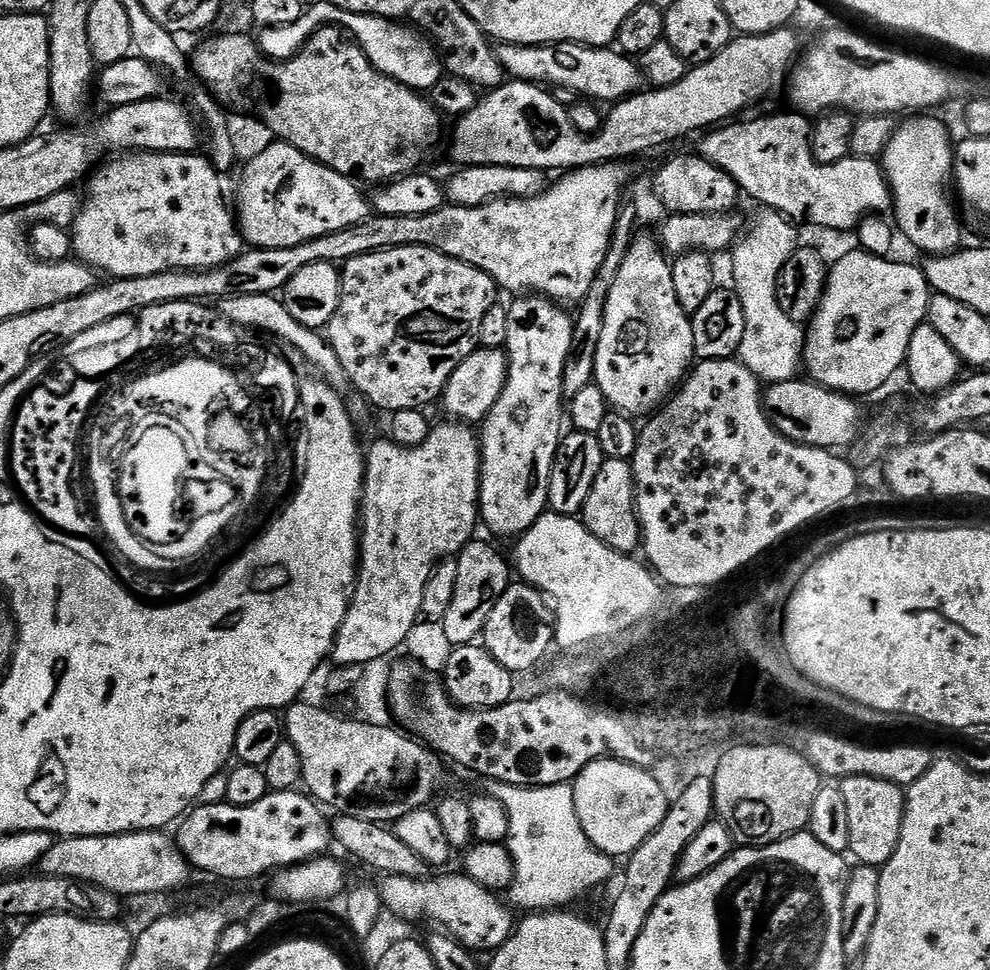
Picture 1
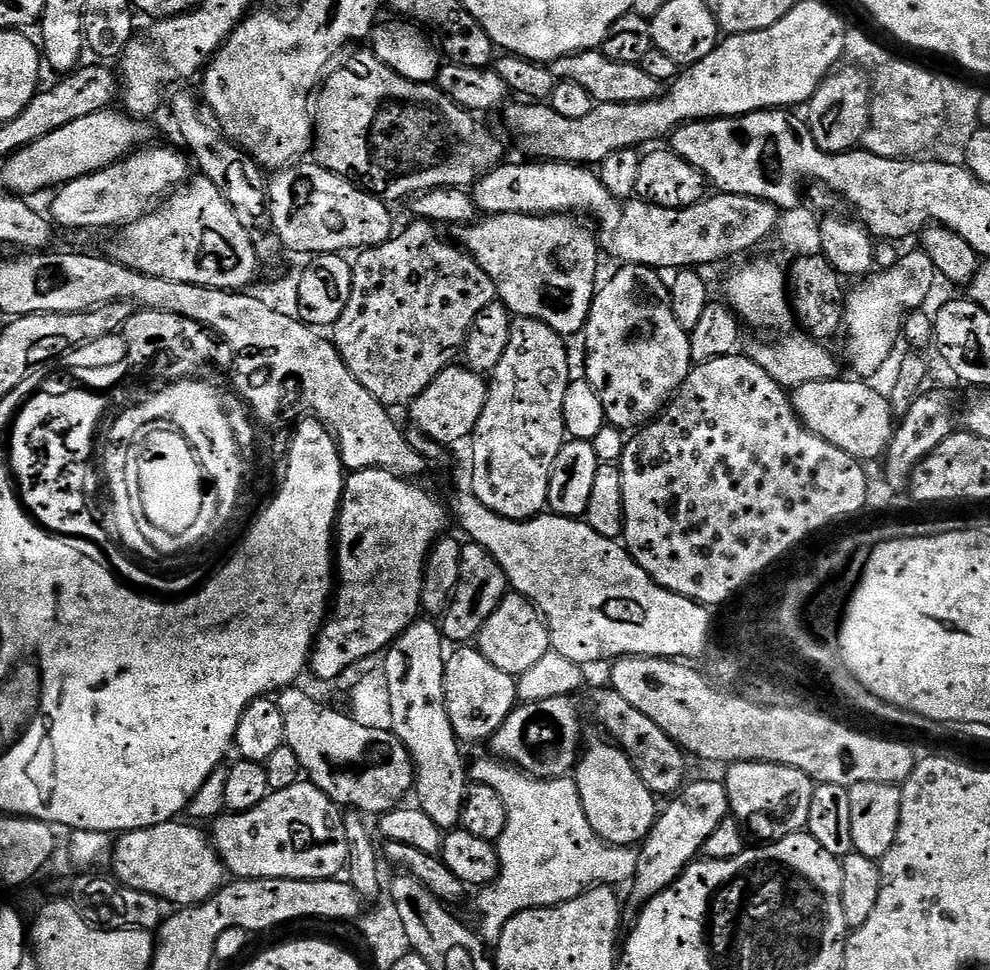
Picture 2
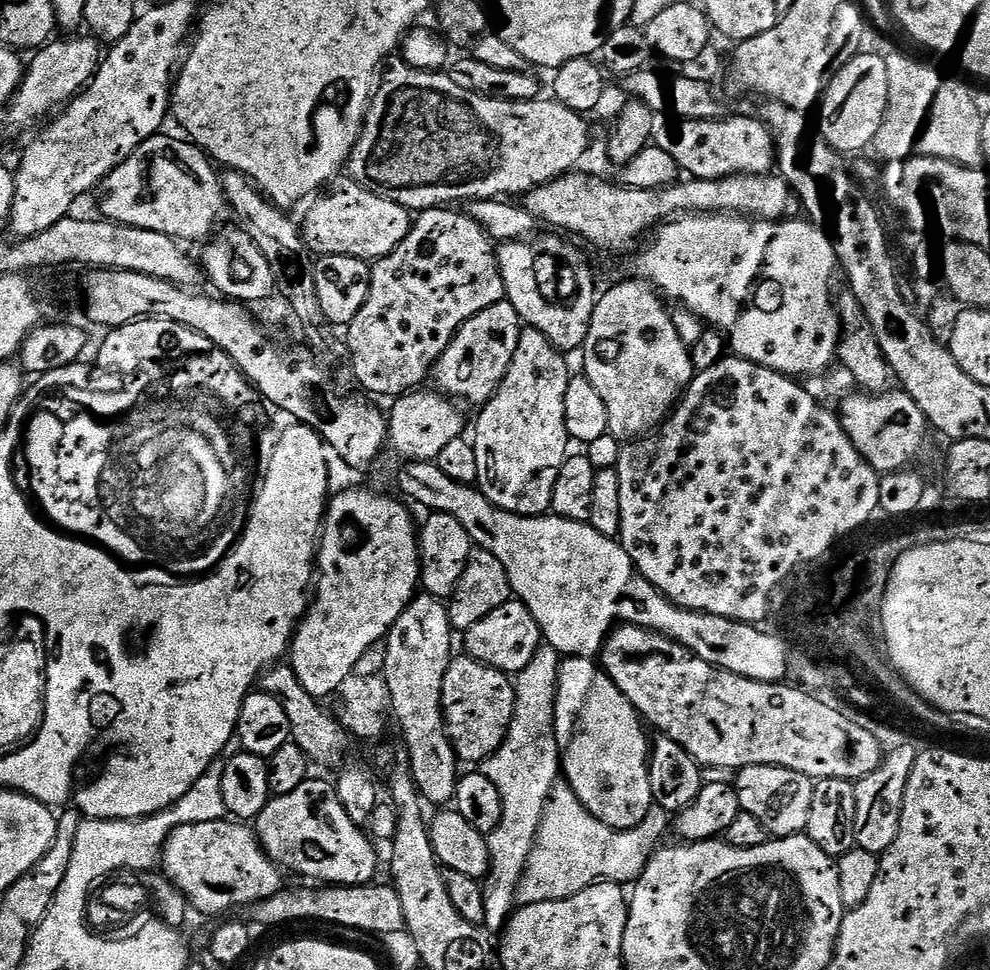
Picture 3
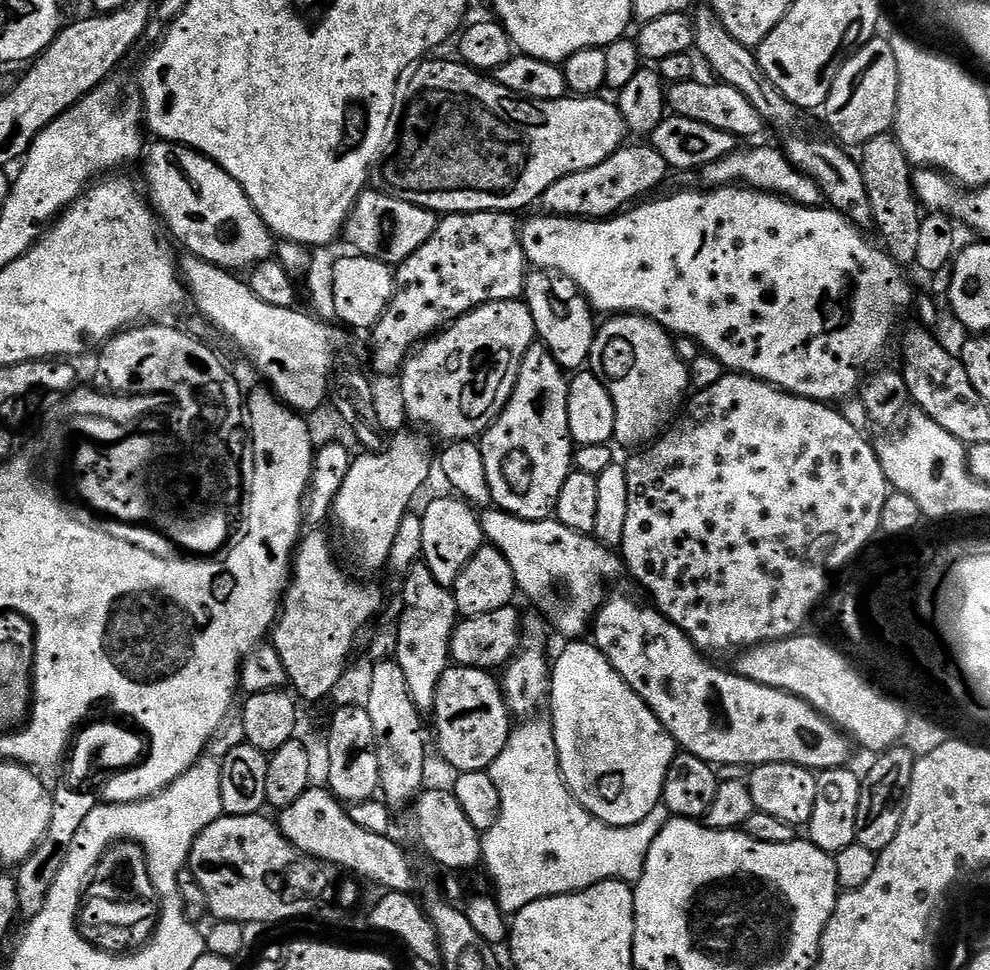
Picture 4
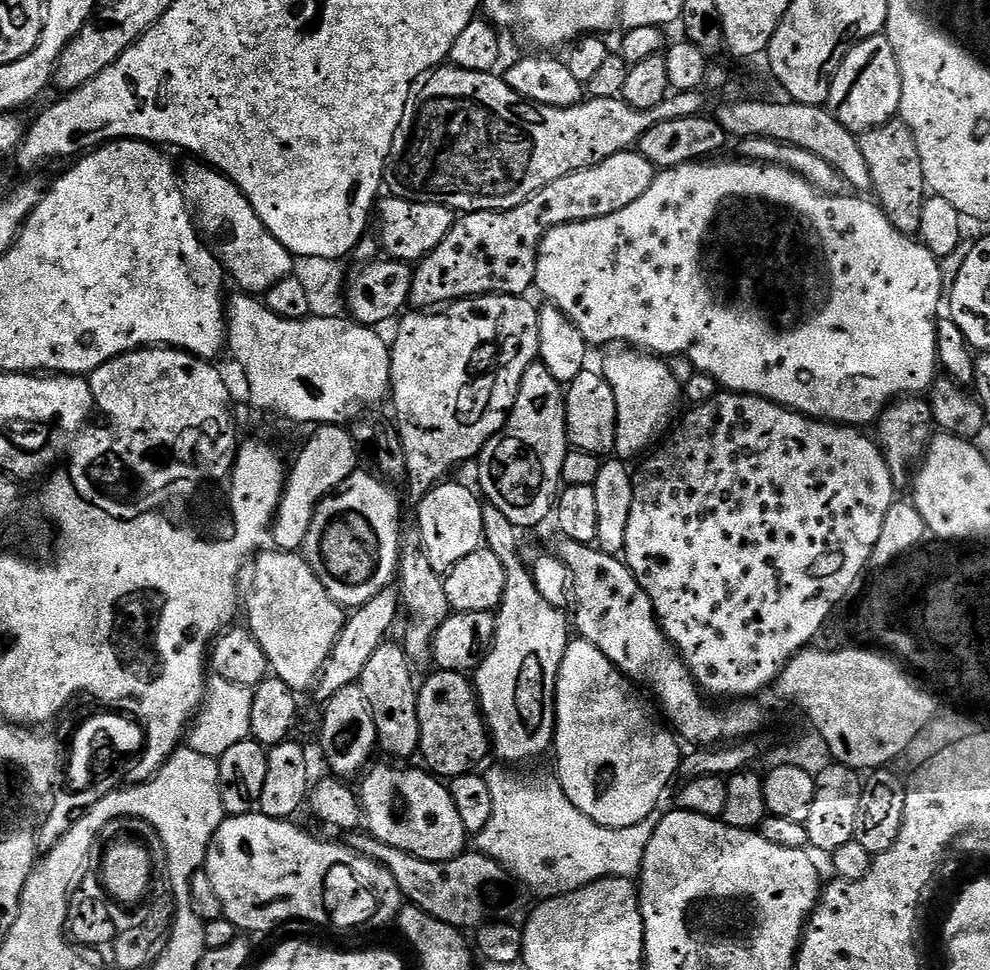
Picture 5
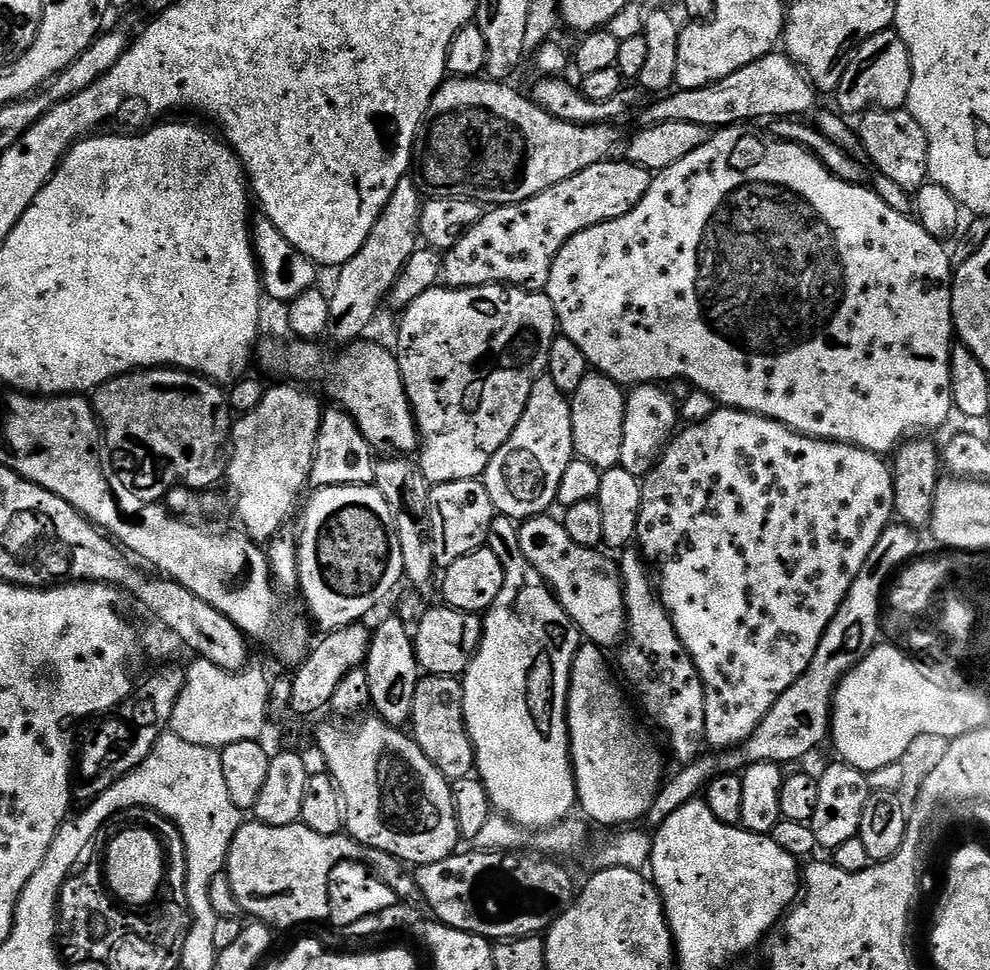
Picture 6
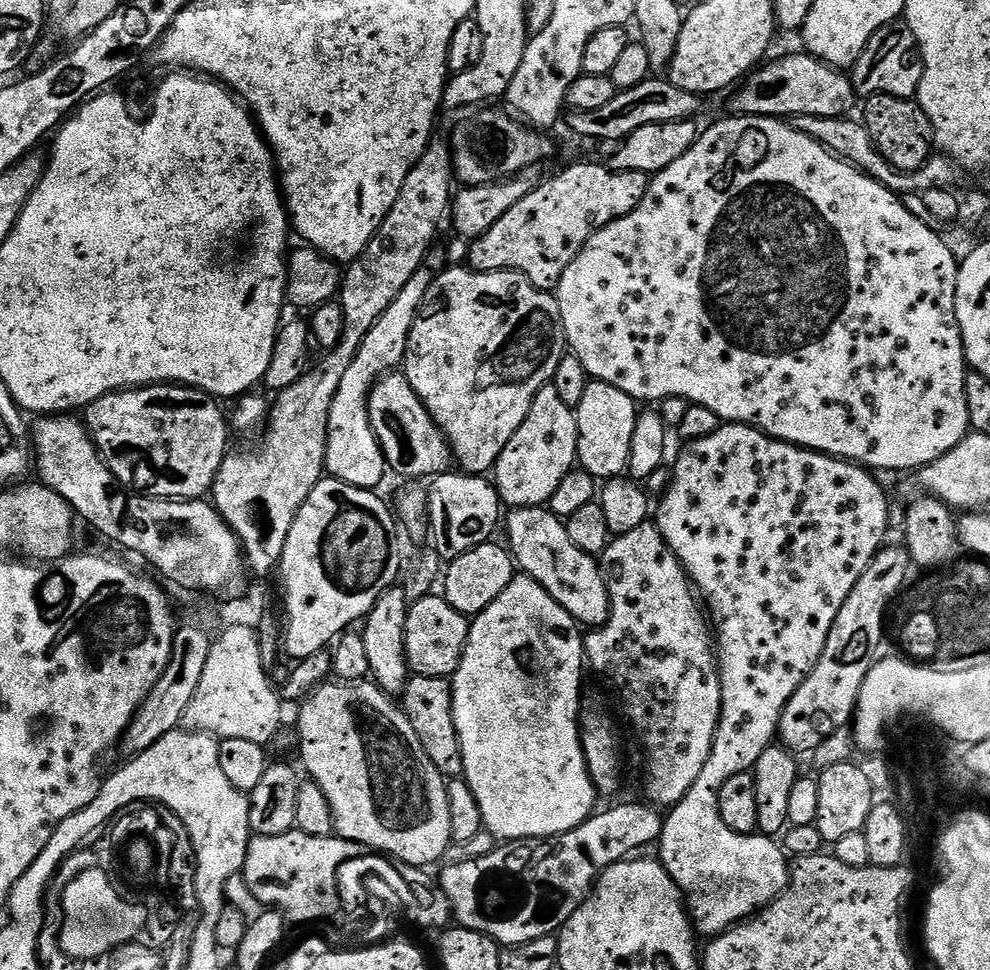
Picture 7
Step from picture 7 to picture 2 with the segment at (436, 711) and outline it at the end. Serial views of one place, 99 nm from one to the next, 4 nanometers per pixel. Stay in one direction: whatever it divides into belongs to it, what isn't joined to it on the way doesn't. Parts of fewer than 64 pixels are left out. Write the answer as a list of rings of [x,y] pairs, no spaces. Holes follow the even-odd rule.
[[[460,646],[452,651],[447,653],[444,662],[444,697],[454,734],[465,745],[476,744],[479,740],[491,741],[518,703],[517,677],[486,662],[475,646]]]

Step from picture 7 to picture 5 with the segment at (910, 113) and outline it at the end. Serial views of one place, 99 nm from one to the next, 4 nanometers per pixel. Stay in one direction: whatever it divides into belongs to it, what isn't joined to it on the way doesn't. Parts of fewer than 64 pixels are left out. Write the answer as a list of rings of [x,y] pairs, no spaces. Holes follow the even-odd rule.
[[[893,118],[882,126],[859,133],[859,137],[862,154],[866,157],[866,166],[870,166],[875,203],[880,205],[881,210],[886,214],[886,218],[890,218],[893,226],[902,230],[902,234],[915,237],[922,226],[922,206],[929,191],[928,183],[924,180],[922,158],[918,158],[918,142],[914,142],[914,134],[910,134],[910,126],[906,126],[904,121],[899,118]]]

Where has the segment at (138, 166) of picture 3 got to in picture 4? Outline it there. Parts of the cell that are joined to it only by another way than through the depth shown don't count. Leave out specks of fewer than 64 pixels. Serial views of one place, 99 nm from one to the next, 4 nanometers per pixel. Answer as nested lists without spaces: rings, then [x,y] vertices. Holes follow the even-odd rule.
[[[156,142],[153,145],[142,160],[146,199],[185,253],[229,270],[247,269],[273,259],[271,230],[254,210],[250,198],[246,198],[242,186],[234,182],[226,170],[218,167],[209,156],[184,144]]]

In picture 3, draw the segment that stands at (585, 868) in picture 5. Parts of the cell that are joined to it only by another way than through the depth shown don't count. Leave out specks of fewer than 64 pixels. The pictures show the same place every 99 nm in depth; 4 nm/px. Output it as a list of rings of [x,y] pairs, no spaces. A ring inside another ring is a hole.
[[[541,646],[534,658],[530,658],[530,666],[515,673],[516,705],[510,730],[502,746],[482,765],[486,778],[490,778],[490,782],[498,786],[498,794],[502,794],[502,822],[498,822],[492,835],[487,837],[492,868],[488,871],[484,884],[486,918],[483,927],[492,934],[503,933],[508,919],[518,909],[531,904],[565,900],[574,894],[582,894],[582,890],[586,890],[591,884],[601,882],[631,885],[640,879],[650,858],[661,847],[663,840],[660,839],[670,832],[670,813],[655,806],[638,826],[623,830],[606,826],[598,818],[594,818],[594,814],[590,814],[586,806],[582,806],[582,802],[564,779],[562,749],[556,740],[556,695],[561,663],[562,657],[558,650]]]

